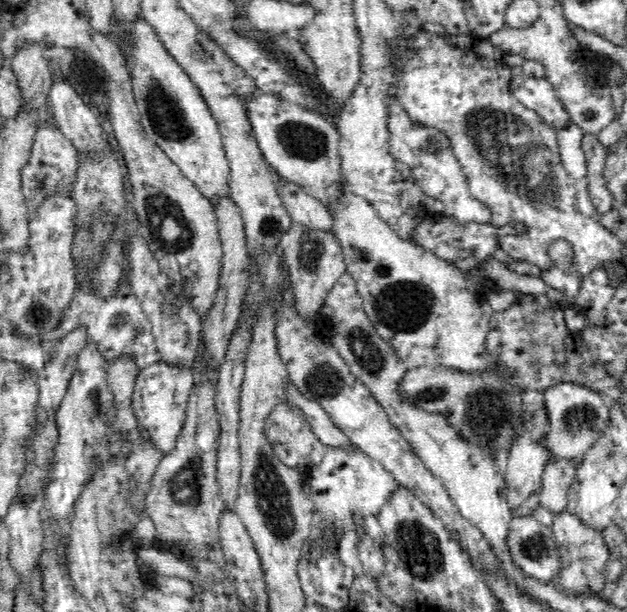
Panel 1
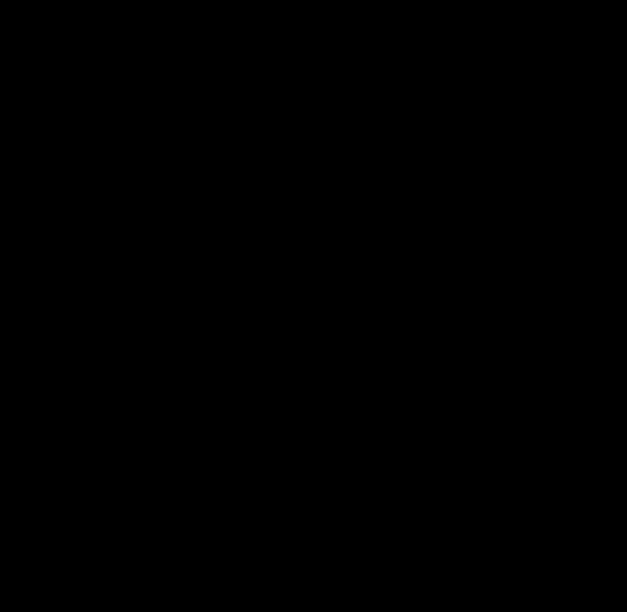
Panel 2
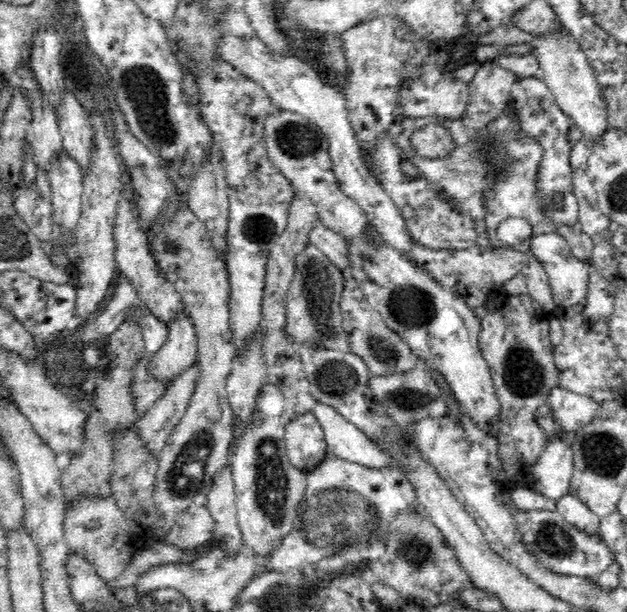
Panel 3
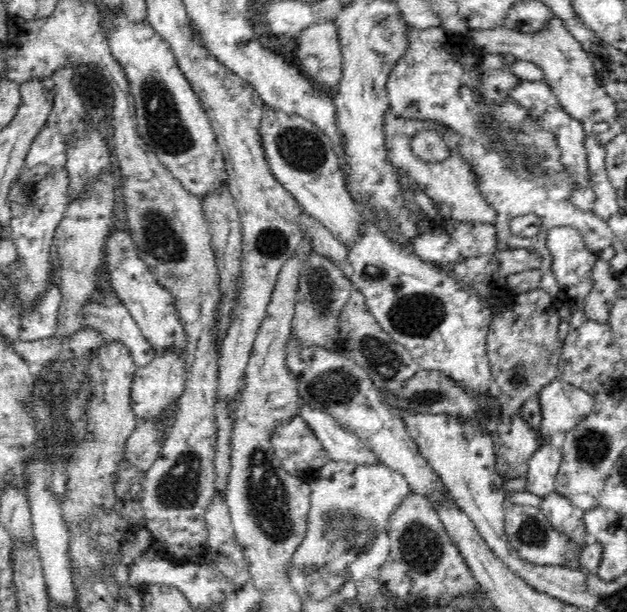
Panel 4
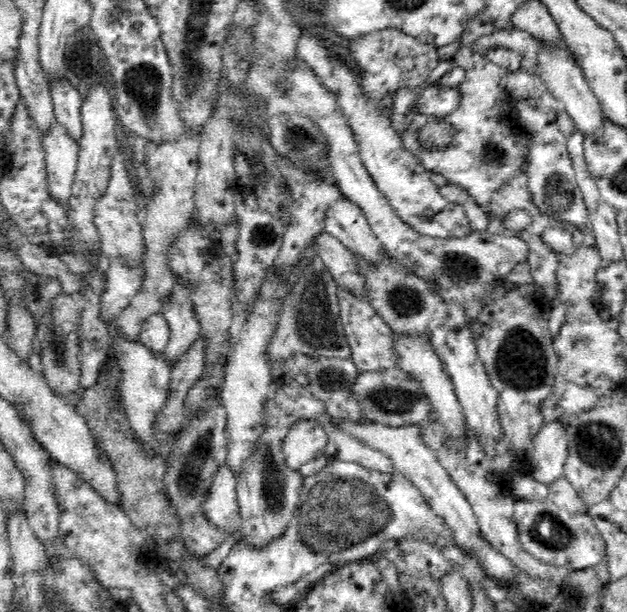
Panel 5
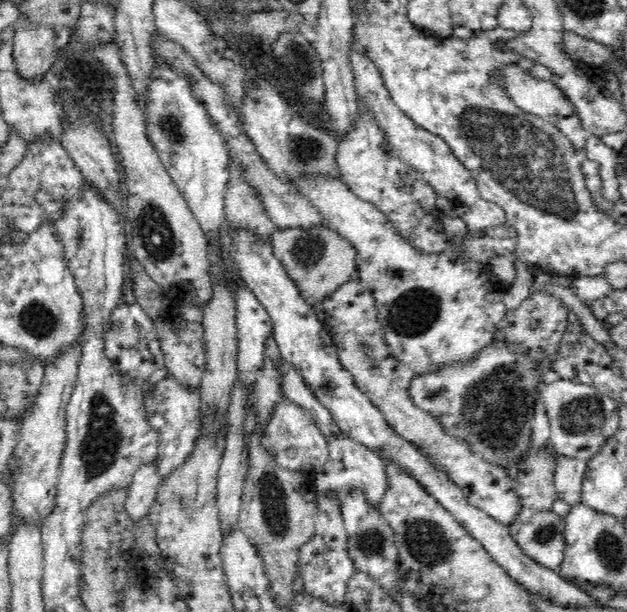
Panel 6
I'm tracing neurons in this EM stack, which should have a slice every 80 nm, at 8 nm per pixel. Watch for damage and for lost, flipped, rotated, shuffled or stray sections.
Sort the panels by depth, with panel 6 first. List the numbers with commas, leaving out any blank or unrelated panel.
6, 1, 4, 3, 5

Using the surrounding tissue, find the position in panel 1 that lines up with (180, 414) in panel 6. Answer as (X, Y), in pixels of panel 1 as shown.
(171, 413)

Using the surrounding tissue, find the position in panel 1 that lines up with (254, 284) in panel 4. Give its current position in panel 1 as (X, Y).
(254, 269)

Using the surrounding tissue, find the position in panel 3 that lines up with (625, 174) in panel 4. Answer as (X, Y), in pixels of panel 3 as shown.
(613, 178)

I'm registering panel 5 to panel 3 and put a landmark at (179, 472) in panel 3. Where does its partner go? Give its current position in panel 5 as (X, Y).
(184, 481)

